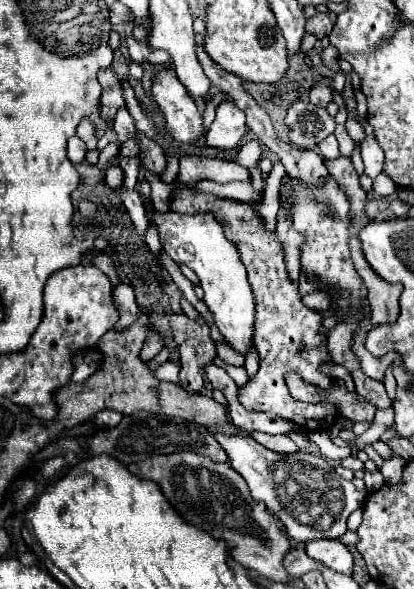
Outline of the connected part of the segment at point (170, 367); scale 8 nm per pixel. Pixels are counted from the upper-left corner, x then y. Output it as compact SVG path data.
M167 360L167 362L159 364L151 374L153 374L157 380L161 380L161 382L177 382L177 380L179 380L179 378L177 378L177 374L179 374L179 364Z

